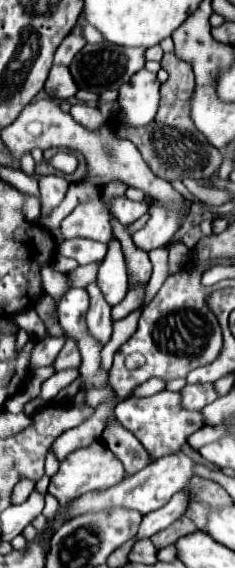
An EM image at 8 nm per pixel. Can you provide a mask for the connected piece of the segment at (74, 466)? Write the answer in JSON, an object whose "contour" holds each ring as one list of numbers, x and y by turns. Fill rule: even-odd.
{"contour":[[94,441,88,447,80,447,76,451,72,451,64,461,60,461,58,473,50,477,48,493,54,495,60,503,60,509,66,511,68,505,72,501,76,501,78,497,82,497,84,493,104,491,104,489,120,483,124,477,126,477,126,471,122,467,122,463,116,459,116,455,102,441]]}

